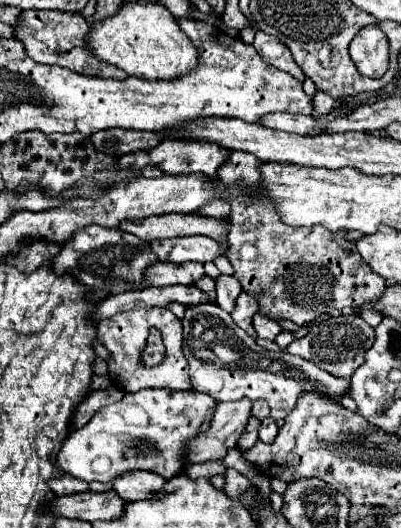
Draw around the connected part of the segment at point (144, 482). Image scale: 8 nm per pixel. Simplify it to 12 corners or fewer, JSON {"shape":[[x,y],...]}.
{"shape":[[125,472],[111,480],[125,502],[149,500],[165,480],[155,472]]}

